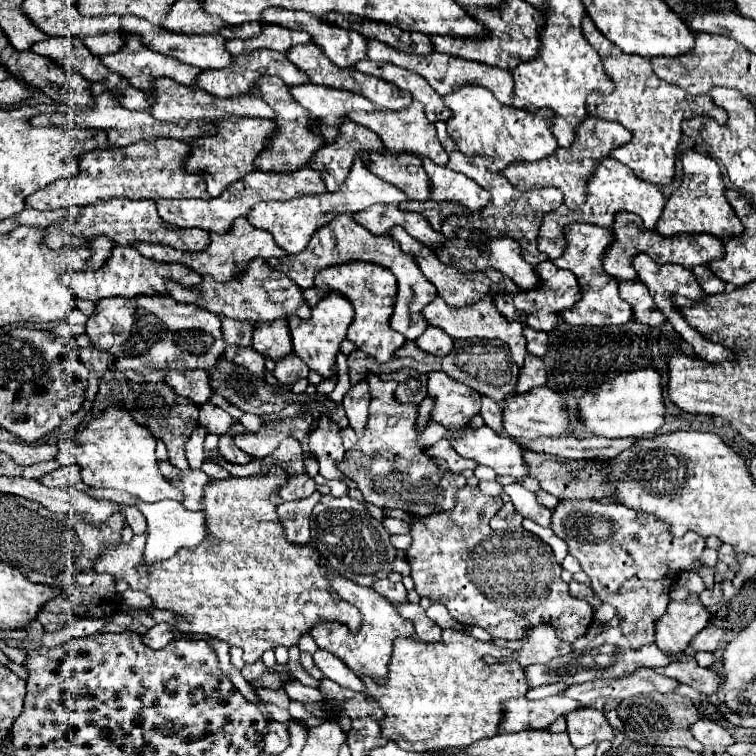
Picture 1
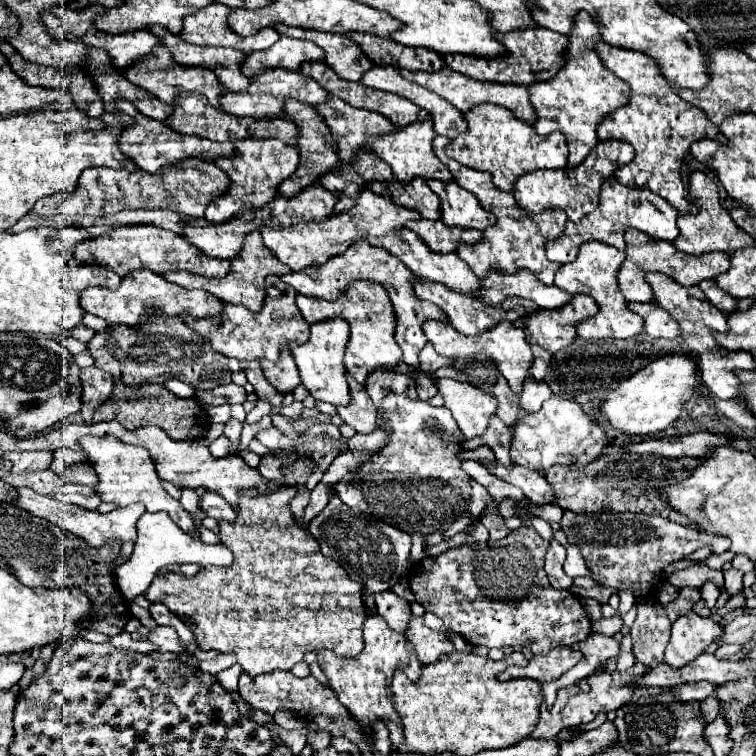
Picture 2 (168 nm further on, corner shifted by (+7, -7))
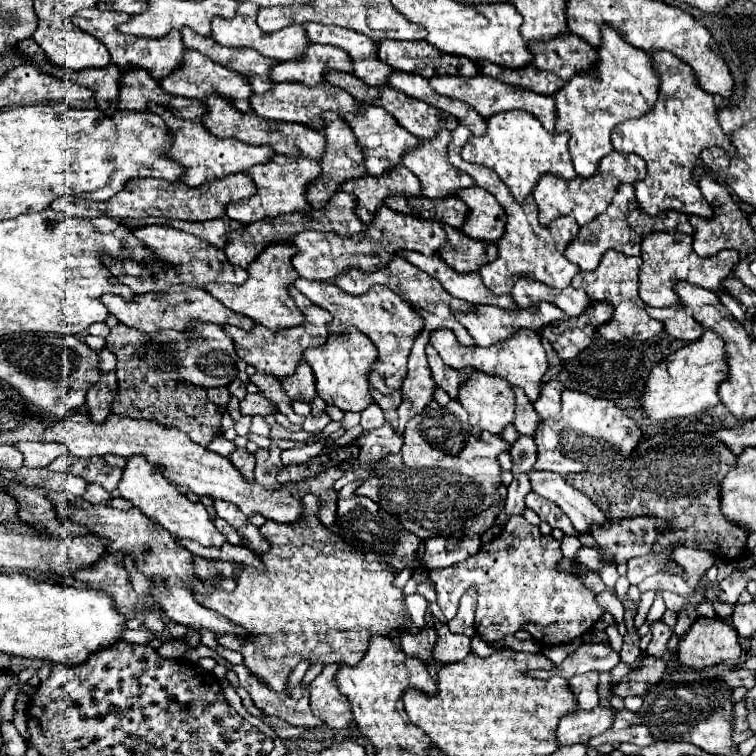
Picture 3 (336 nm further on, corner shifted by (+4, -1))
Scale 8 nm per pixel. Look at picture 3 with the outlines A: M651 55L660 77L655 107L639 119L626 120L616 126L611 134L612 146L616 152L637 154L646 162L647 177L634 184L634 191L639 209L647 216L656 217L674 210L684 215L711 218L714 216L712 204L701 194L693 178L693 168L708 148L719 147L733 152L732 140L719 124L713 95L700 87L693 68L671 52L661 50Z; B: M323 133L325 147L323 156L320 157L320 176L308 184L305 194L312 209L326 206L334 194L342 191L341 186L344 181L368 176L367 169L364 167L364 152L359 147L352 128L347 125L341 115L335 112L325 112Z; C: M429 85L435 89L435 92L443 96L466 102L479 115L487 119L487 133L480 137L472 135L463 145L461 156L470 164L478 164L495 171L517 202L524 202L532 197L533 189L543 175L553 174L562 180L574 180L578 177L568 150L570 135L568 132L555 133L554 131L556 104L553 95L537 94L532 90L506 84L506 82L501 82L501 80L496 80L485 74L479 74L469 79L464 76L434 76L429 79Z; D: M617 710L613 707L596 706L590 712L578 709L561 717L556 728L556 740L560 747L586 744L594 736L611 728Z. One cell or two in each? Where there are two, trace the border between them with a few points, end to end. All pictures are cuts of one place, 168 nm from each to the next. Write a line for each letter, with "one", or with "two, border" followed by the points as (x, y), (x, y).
A: one
B: one
C: two, border (487, 119), (501, 111), (518, 109), (528, 111), (546, 129), (553, 131)
D: one

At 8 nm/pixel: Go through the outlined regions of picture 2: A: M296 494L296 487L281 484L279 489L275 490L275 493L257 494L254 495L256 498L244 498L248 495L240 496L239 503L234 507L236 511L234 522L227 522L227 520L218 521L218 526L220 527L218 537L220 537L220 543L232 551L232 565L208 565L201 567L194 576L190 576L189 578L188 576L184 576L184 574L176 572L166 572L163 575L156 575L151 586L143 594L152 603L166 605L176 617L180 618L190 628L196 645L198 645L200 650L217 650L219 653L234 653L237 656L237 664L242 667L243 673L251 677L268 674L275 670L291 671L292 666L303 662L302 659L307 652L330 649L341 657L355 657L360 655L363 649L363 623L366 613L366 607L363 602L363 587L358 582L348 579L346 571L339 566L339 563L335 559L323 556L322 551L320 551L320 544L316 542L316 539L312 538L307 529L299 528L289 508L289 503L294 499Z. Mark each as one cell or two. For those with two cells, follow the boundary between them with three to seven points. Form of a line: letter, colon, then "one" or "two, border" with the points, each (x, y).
A: one

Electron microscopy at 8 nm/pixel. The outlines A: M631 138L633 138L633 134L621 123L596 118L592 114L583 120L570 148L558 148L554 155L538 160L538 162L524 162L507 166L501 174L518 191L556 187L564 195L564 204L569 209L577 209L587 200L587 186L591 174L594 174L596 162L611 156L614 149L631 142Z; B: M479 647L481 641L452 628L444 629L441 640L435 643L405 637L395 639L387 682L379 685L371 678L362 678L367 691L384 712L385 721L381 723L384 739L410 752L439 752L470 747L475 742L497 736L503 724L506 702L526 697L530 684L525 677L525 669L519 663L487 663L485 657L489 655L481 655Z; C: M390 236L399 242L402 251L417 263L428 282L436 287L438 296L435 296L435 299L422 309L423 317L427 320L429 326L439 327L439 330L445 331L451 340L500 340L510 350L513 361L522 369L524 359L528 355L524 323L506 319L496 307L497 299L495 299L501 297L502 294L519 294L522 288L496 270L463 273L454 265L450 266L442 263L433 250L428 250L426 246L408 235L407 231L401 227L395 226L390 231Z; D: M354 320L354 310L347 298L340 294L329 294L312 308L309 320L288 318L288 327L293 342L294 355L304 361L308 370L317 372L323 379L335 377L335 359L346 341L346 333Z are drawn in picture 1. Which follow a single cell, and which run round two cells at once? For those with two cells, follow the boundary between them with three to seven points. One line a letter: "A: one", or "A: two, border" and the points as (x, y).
A: one
B: one
C: two, border (437, 296), (449, 306), (456, 308), (474, 305), (486, 297), (494, 298)
D: one

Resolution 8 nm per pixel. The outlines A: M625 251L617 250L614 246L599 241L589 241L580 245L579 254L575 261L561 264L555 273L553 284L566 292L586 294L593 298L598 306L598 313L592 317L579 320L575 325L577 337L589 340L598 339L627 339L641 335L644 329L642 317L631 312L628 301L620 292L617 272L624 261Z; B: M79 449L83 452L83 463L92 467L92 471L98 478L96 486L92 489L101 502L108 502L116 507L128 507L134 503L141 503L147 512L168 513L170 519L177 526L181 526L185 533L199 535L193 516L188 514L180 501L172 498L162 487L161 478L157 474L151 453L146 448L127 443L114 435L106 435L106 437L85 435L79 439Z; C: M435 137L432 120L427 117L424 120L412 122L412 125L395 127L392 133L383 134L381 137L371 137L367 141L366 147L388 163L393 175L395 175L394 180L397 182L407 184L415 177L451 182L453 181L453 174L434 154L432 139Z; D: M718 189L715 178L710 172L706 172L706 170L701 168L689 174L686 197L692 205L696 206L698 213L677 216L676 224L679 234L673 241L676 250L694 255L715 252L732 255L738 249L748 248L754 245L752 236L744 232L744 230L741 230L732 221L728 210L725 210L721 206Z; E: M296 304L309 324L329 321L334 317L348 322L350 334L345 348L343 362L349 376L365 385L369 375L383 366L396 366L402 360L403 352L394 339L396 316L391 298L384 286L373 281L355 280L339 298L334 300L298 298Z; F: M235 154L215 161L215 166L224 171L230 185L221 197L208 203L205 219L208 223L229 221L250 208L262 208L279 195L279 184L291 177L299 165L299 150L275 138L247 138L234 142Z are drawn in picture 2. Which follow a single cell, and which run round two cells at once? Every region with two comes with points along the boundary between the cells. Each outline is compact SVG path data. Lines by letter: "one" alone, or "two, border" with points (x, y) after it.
A: one
B: one
C: one
D: one
E: one
F: one

